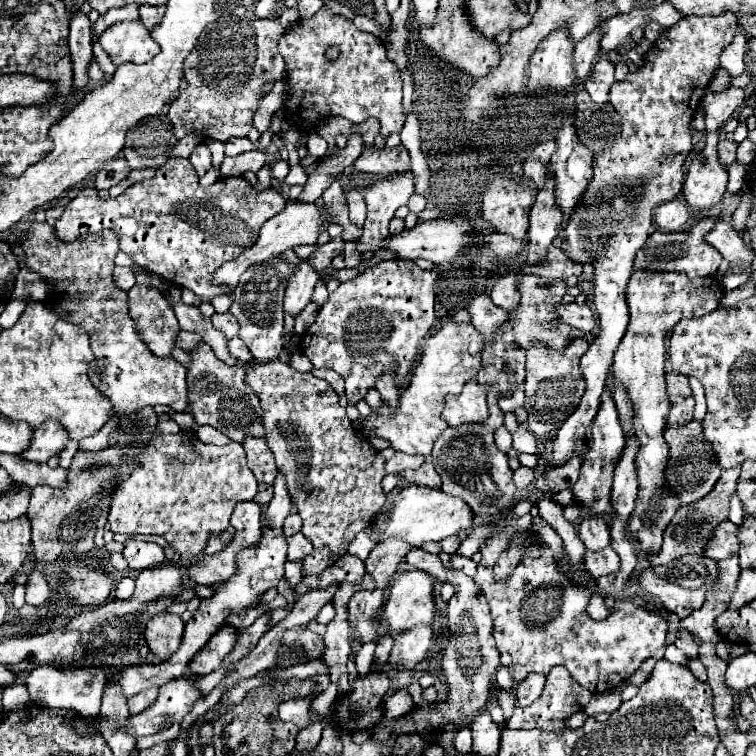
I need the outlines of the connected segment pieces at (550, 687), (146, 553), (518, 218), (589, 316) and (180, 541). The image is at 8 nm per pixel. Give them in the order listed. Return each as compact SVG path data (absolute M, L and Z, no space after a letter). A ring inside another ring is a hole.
M557 666L551 670L551 674L547 676L543 694L539 700L535 700L533 706L529 708L515 708L513 716L507 720L507 728L541 728L547 732L559 732L563 728L567 728L565 720L569 716L573 716L575 712L581 712L591 700L591 692L581 688L565 668Z
M129 540L125 542L123 556L131 570L145 570L149 566L159 566L165 562L165 552L155 542L141 542L141 540Z
M497 178L485 192L481 220L501 234L523 240L529 230L529 208L537 192L537 186L525 178Z
M575 302L573 304L559 304L557 316L561 322L565 322L581 332L593 332L597 328L597 320L587 304L583 304L583 306L579 306Z
M181 430L179 434L161 434L161 436L157 436L151 444L145 446L145 452L139 454L139 456L135 456L135 458L141 462L141 466L135 468L135 470L131 472L131 476L121 484L121 488L117 490L117 496L113 496L113 502L111 502L111 512L109 512L111 530L113 530L113 534L143 534L143 536L151 536L151 534L153 534L153 536L163 536L163 538L177 550L177 556L179 556L179 558L185 558L185 560L193 560L193 558L201 556L203 550L205 550L205 546L207 546L209 537L212 534L220 534L221 530L225 530L225 528L229 526L229 516L231 516L235 504L241 502L241 500L253 500L253 496L255 496L255 492L257 492L258 482L255 480L253 472L249 472L249 468L247 468L245 450L243 450L243 446L241 446L239 442L229 442L227 446L209 446L209 444L199 442L193 432L183 432L183 430ZM245 484L253 486L253 496L251 496L251 494L245 496L245 490L247 490Z

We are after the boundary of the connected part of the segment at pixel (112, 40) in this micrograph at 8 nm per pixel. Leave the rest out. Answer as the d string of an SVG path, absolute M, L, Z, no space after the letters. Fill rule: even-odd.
M141 20L113 24L99 36L99 44L115 66L125 62L145 64L159 52L159 44Z

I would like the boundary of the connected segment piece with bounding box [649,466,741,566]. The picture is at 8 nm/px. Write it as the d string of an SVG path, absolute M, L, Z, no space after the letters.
M741 466L723 470L723 474L721 474L721 478L717 482L717 488L713 488L713 492L709 496L701 498L697 504L687 504L687 508L679 508L677 510L677 514L673 516L673 520L669 522L669 526L663 532L663 546L659 548L657 554L651 554L649 552L651 566L669 564L671 560L675 560L679 556L685 556L685 554L703 554L703 548L709 542L709 536L713 534L713 528L721 520L727 520L727 514L729 514L729 498L731 498L731 494L737 488L739 472L741 472Z

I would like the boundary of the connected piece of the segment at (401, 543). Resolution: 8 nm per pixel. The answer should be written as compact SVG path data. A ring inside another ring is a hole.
M391 536L377 544L377 548L371 552L369 560L365 560L367 572L373 576L377 588L387 588L391 584L393 574L397 572L397 564L413 550L403 538Z

